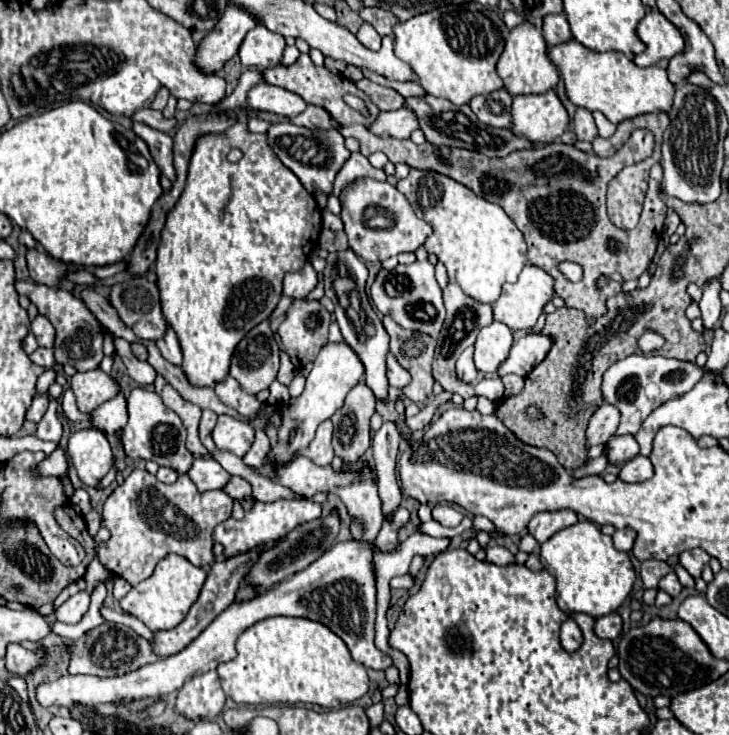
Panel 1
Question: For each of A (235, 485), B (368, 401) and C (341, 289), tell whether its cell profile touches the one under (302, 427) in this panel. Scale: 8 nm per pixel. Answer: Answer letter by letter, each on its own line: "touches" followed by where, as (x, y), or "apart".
A: apart
B: touches (345, 399)
C: touches (357, 356)

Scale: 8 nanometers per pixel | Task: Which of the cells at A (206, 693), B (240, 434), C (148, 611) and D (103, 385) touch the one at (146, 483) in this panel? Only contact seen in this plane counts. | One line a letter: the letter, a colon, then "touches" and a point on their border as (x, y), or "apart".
A: apart
B: apart
C: touches (163, 558)
D: apart

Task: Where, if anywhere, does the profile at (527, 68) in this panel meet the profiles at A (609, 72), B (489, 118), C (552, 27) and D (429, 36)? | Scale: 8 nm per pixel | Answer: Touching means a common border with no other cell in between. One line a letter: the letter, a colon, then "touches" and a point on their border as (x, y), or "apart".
A: touches (552, 62)
B: touches (507, 91)
C: touches (543, 36)
D: touches (498, 60)

